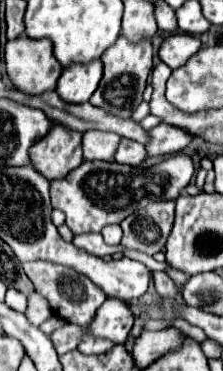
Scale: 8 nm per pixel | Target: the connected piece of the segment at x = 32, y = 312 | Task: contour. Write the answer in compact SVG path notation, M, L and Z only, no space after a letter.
M36 291L28 297L28 309L26 309L26 317L30 319L30 323L34 323L36 327L42 325L54 311L50 311L50 305L46 303L46 299L42 299L42 295L38 295Z

